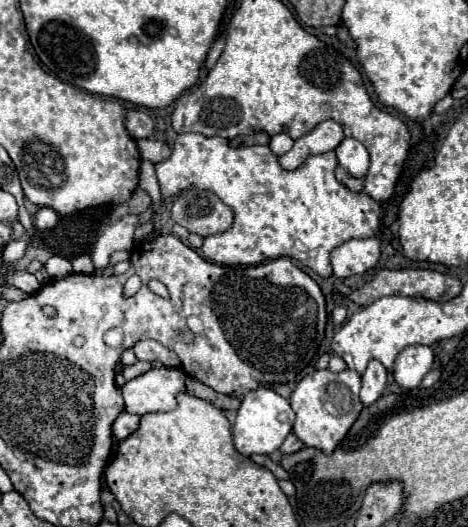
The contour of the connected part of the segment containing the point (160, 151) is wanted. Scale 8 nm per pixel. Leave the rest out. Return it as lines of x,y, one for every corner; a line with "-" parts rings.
155,138
137,140
137,146
139,146
139,152
141,152
141,158
151,160
153,164
163,162
163,160
167,160
171,156
171,148
165,142
155,140

